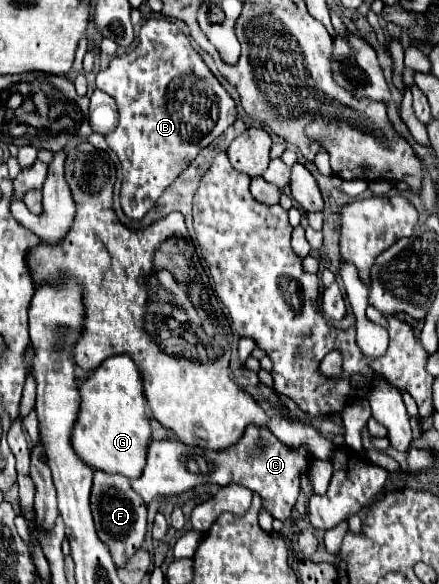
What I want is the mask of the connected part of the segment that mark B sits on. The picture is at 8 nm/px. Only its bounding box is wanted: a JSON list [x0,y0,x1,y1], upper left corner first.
[97,19,237,221]

